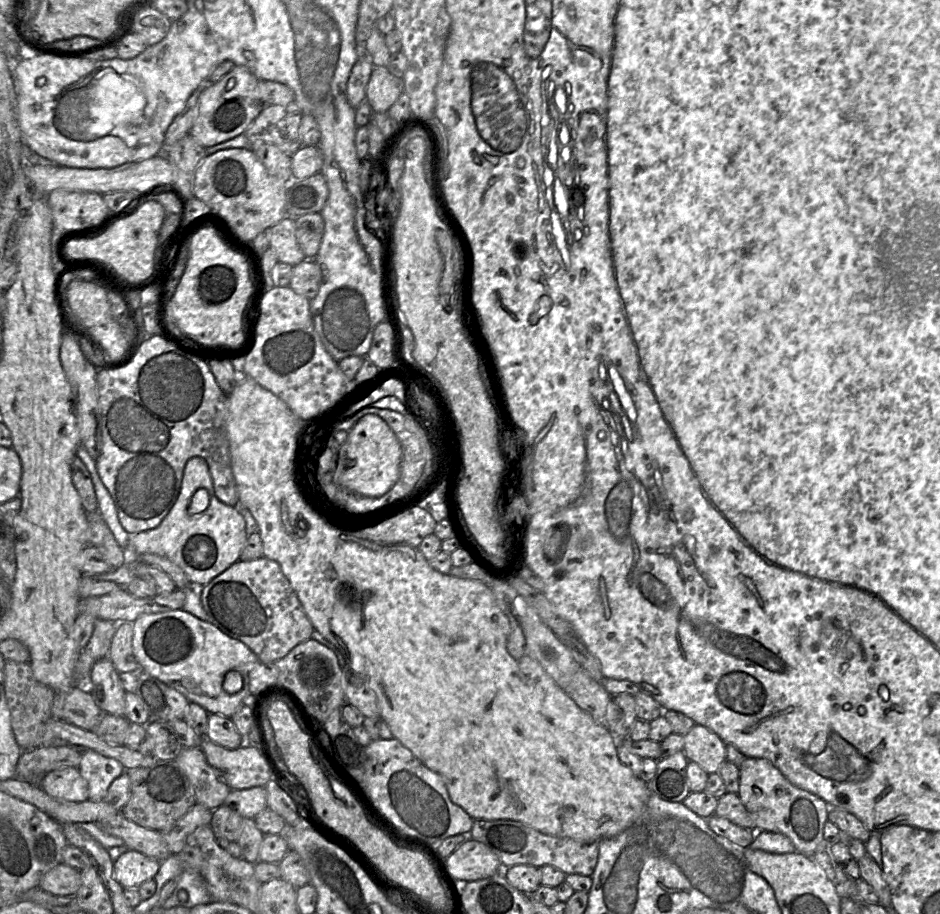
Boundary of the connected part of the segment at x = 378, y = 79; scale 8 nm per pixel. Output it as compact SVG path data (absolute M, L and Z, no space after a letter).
M374 66L366 88L366 101L373 112L387 112L404 92L402 77L394 76L386 66Z

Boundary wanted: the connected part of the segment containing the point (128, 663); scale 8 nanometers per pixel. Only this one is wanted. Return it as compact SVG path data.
M119 622L108 652L108 658L119 673L138 673L140 670L133 654L132 639L133 622Z

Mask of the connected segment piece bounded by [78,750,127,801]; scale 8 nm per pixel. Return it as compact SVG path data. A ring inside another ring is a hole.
M93 750L81 752L78 770L87 782L89 800L93 801L102 801L113 780L127 771L117 760Z

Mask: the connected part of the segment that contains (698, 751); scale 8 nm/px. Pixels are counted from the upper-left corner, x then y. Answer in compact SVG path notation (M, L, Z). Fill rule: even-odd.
M695 724L684 735L684 748L687 759L697 763L708 774L717 773L726 760L726 743L714 732Z

